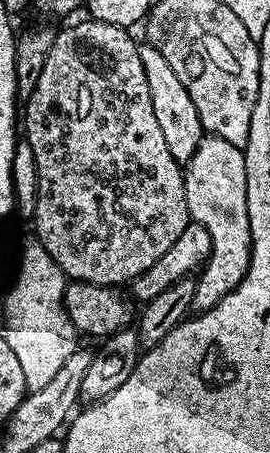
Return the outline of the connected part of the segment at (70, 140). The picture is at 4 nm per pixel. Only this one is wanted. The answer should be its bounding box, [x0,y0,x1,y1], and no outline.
[23,20,191,287]

